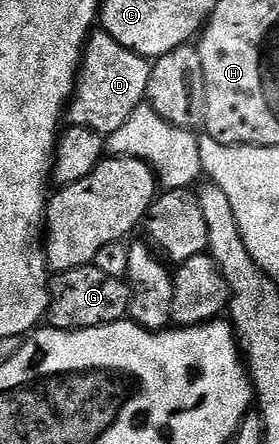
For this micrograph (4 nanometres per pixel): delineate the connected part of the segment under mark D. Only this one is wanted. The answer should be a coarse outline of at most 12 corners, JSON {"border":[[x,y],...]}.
{"border":[[93,30],[66,108],[105,137],[145,102],[152,63]]}

